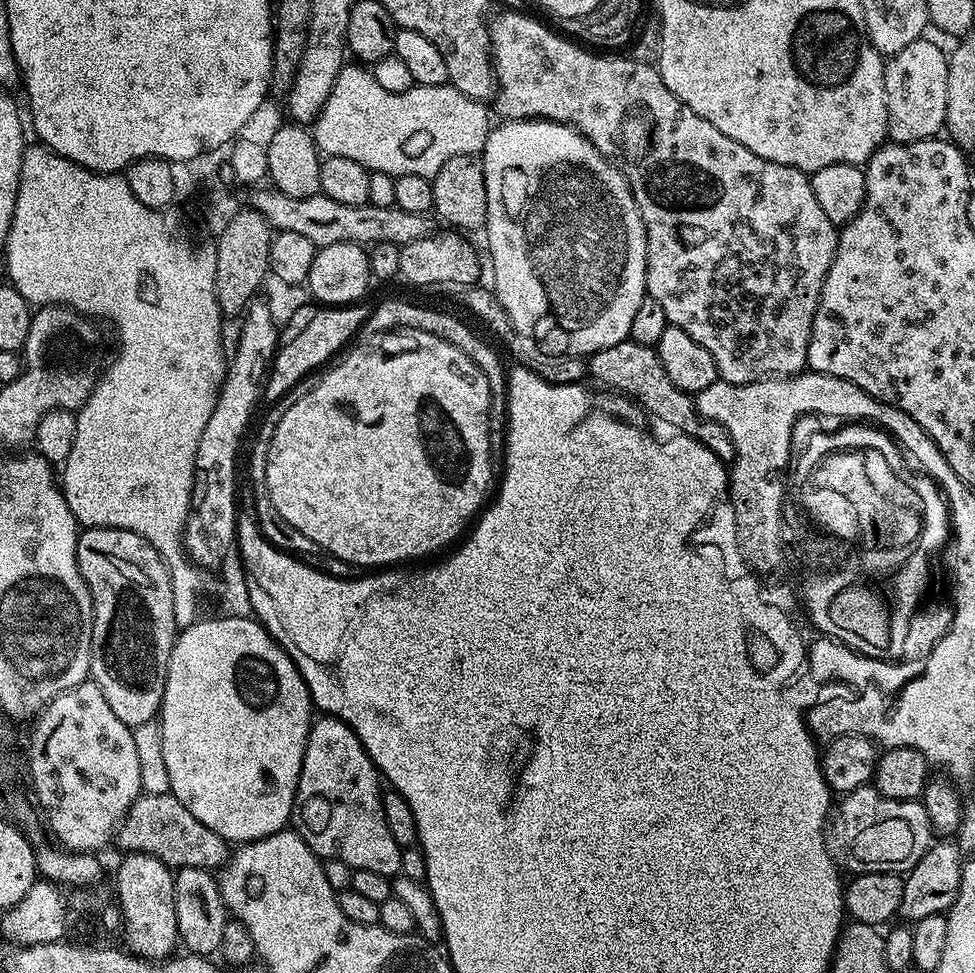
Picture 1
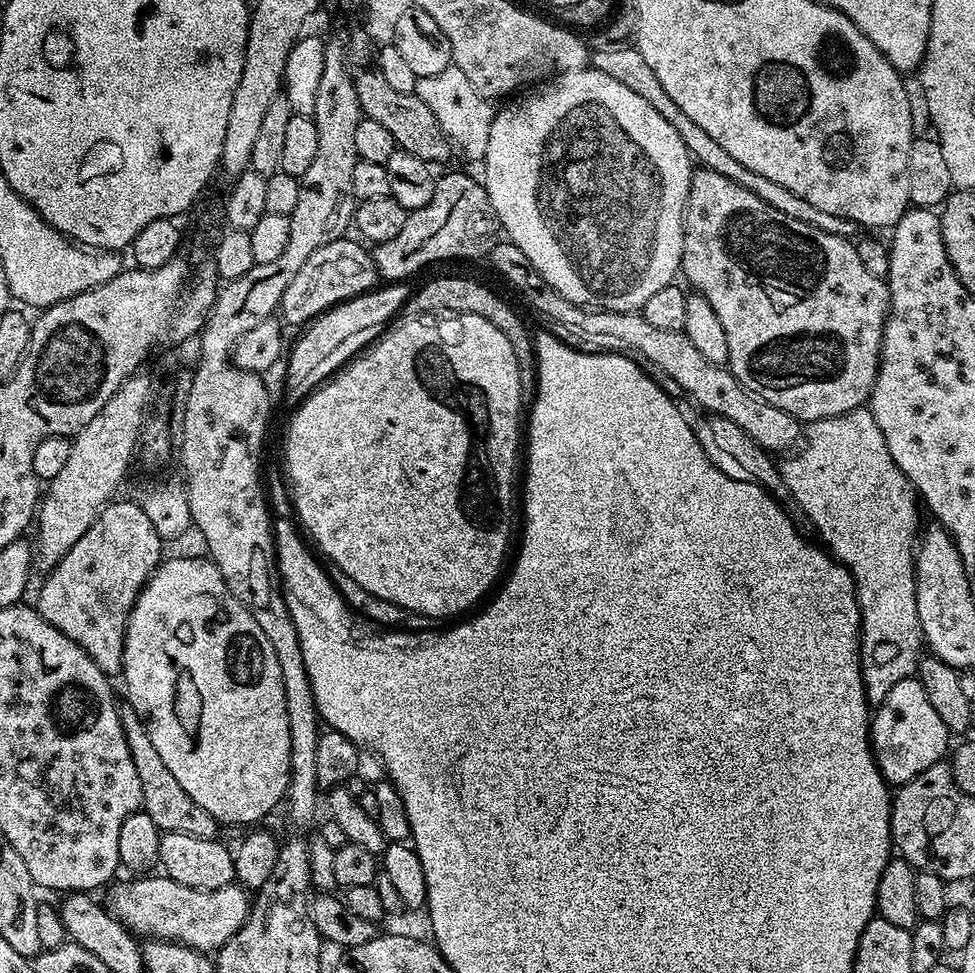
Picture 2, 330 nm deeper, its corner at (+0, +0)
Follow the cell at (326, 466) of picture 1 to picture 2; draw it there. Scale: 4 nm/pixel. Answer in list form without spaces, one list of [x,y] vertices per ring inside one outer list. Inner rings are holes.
[[[429,314],[401,321],[401,324],[393,323],[387,329],[389,332],[365,356],[350,361],[329,384],[322,385],[312,397],[309,395],[299,405],[301,408],[293,414],[292,421],[288,424],[284,464],[288,467],[292,500],[296,503],[296,512],[301,520],[299,523],[302,528],[304,523],[303,531],[310,540],[312,535],[311,543],[316,543],[329,556],[331,563],[341,567],[370,594],[404,607],[414,614],[433,618],[459,617],[464,614],[459,612],[472,607],[475,609],[493,591],[492,583],[501,579],[500,567],[508,552],[508,535],[512,532],[512,487],[515,484],[517,487],[518,484],[516,455],[519,452],[521,455],[522,452],[518,358],[514,354],[514,346],[510,346],[510,338],[506,338],[506,334],[502,334],[494,322],[478,318],[478,314]]]

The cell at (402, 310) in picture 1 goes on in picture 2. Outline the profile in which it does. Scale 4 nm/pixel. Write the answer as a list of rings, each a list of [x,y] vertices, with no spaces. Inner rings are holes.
[[[436,276],[428,280],[420,289],[413,291],[402,309],[408,318],[426,316],[429,314],[478,314],[478,318],[486,318],[486,322],[494,322],[506,338],[510,338],[510,346],[514,346],[514,354],[518,358],[520,371],[520,399],[525,405],[531,406],[536,400],[536,350],[534,336],[526,325],[520,321],[520,316],[495,292],[468,276]]]

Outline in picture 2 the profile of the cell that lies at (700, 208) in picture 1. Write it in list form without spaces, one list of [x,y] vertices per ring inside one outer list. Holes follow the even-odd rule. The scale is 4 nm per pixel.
[[[700,166],[692,173],[690,194],[684,207],[684,253],[680,259],[680,267],[682,276],[688,279],[687,287],[695,295],[706,298],[706,302],[710,302],[713,307],[714,314],[718,314],[722,330],[726,330],[726,342],[730,346],[727,367],[749,392],[766,398],[766,402],[778,406],[778,410],[786,410],[786,414],[801,422],[841,416],[861,407],[871,397],[872,387],[880,369],[880,343],[888,317],[888,286],[881,277],[870,274],[870,270],[862,266],[853,241],[843,240],[834,234],[826,234],[826,230],[808,226],[806,222],[776,210],[770,203],[764,202],[757,194],[752,194],[730,178]]]

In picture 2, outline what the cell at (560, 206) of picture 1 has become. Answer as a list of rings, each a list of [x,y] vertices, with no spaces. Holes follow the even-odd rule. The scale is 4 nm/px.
[[[591,66],[573,72],[562,72],[551,77],[550,82],[543,86],[533,87],[509,99],[505,104],[508,105],[501,112],[499,109],[493,115],[490,142],[486,146],[486,154],[482,161],[482,183],[490,198],[490,206],[494,206],[503,235],[508,235],[505,237],[510,243],[518,246],[518,250],[522,250],[522,254],[530,258],[534,270],[538,270],[538,274],[542,274],[542,278],[546,278],[546,282],[550,282],[550,286],[554,286],[554,290],[558,290],[562,298],[570,298],[570,302],[580,304],[584,308],[640,312],[644,303],[657,290],[662,290],[662,286],[673,283],[681,271],[680,259],[684,253],[684,207],[690,194],[690,182],[694,171],[694,159],[686,144],[674,127],[670,126],[670,123],[666,122],[641,95],[634,94],[617,79],[610,78]]]

